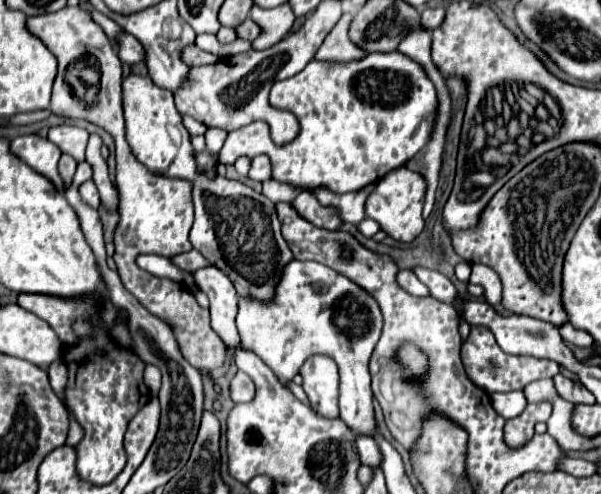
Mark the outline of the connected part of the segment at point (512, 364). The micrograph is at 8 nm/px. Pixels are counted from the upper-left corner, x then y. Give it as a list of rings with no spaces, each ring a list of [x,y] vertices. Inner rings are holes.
[[[472,327],[468,339],[462,343],[462,363],[466,367],[466,373],[470,381],[478,387],[482,387],[486,393],[496,391],[518,391],[524,389],[528,383],[542,379],[542,377],[554,377],[560,371],[560,365],[546,359],[536,357],[518,357],[518,355],[506,355],[496,339],[494,333],[488,327]]]

